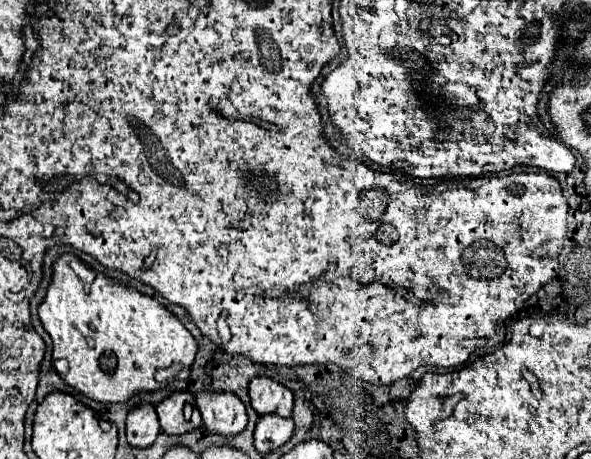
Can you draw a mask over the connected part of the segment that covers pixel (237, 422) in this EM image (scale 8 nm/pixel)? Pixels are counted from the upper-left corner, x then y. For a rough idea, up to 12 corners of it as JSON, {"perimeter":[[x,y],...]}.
{"perimeter":[[200,392],[204,430],[232,438],[248,424],[230,392]]}

